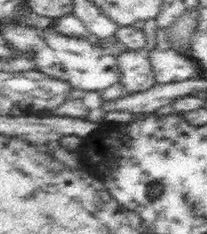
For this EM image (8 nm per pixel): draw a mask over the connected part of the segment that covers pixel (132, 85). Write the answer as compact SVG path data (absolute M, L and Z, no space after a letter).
M129 49L128 52L119 51L116 56L121 72L120 83L128 94L147 92L156 85L150 59L145 51Z

